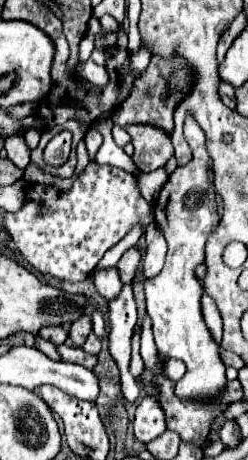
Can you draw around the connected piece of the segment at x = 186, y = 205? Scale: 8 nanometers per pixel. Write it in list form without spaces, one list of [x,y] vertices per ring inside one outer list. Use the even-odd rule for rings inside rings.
[[[188,118],[184,124],[184,136],[194,152],[194,158],[176,168],[154,204],[156,224],[168,242],[168,254],[160,274],[146,280],[144,288],[146,310],[154,320],[154,340],[158,352],[180,358],[186,364],[186,374],[176,382],[176,396],[204,400],[216,398],[216,394],[222,392],[228,382],[224,374],[226,368],[218,356],[220,346],[214,342],[200,312],[202,284],[194,276],[194,268],[204,262],[204,244],[220,218],[216,214],[216,192],[212,188],[212,168],[206,152],[204,132],[200,132],[200,126]]]

